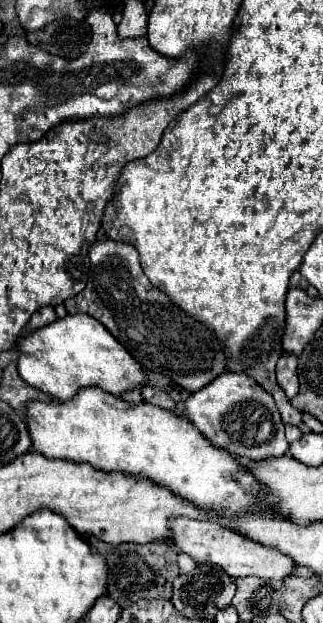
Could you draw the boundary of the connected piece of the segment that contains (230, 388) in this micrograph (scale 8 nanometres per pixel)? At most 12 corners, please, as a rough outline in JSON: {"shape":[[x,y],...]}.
{"shape":[[223,372],[185,402],[215,448],[241,460],[285,452],[275,400]]}

